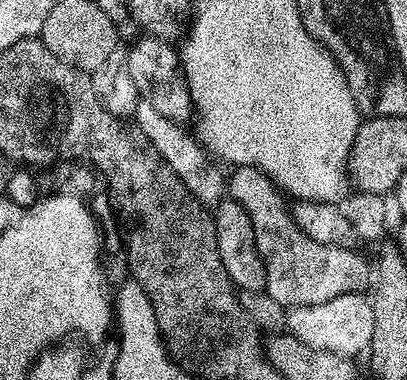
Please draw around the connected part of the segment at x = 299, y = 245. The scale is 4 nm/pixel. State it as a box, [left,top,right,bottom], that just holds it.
[225,167,373,308]

